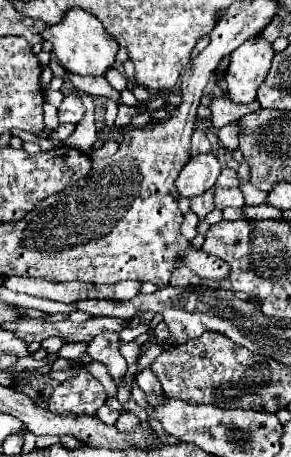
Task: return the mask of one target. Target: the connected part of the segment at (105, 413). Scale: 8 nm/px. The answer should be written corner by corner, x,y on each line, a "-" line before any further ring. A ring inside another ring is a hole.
103,405
103,407
99,407
97,409
97,413
95,413
101,421
105,421
105,423
109,423
109,425
115,425
115,421
117,421
117,417
119,417
119,411
115,411
115,409
111,409
109,405

